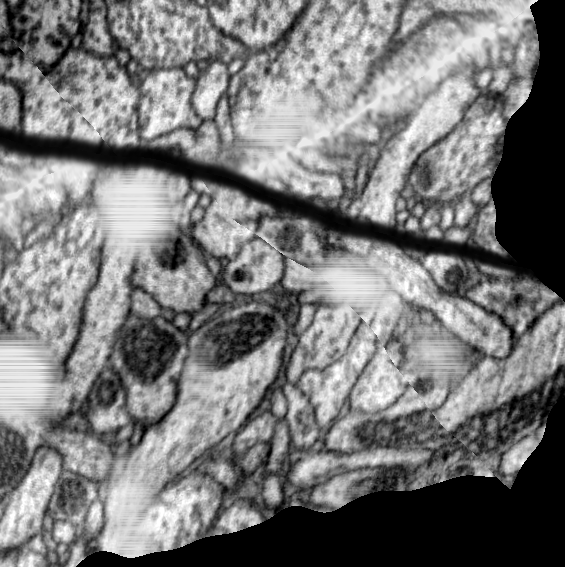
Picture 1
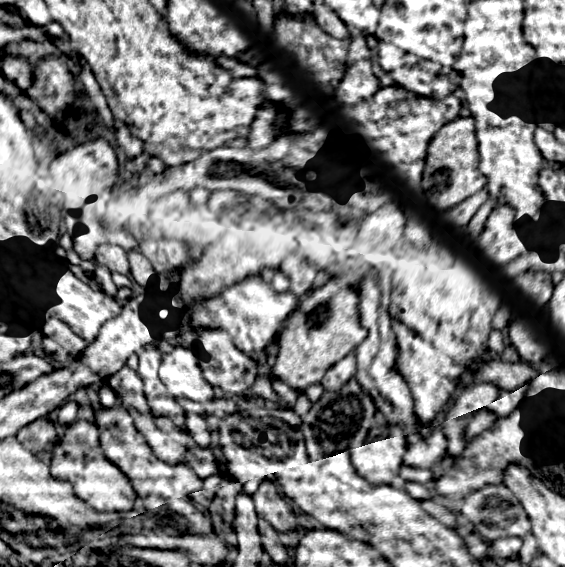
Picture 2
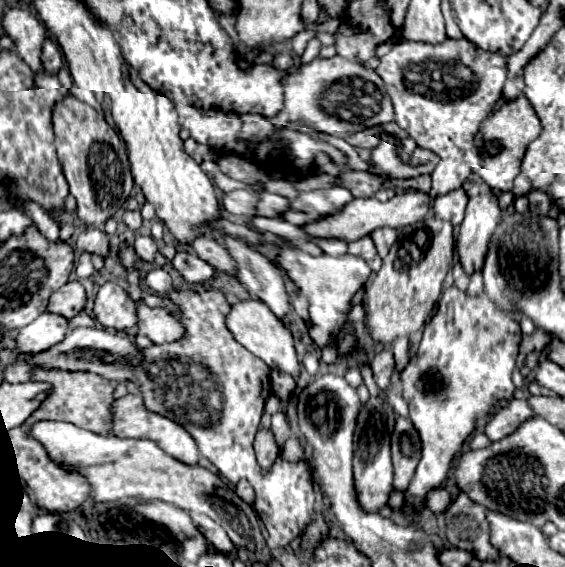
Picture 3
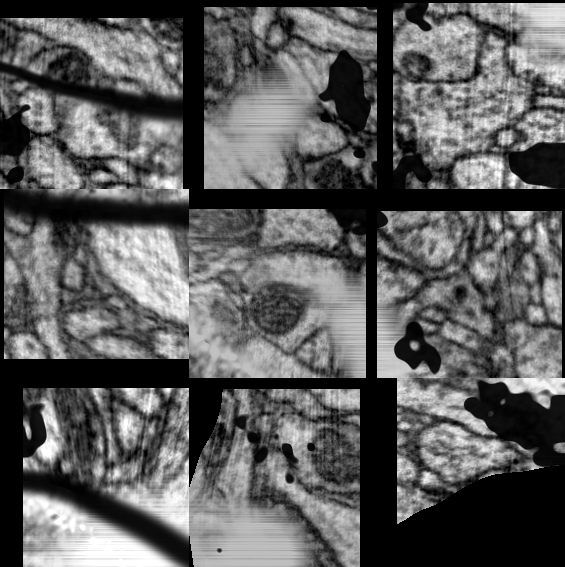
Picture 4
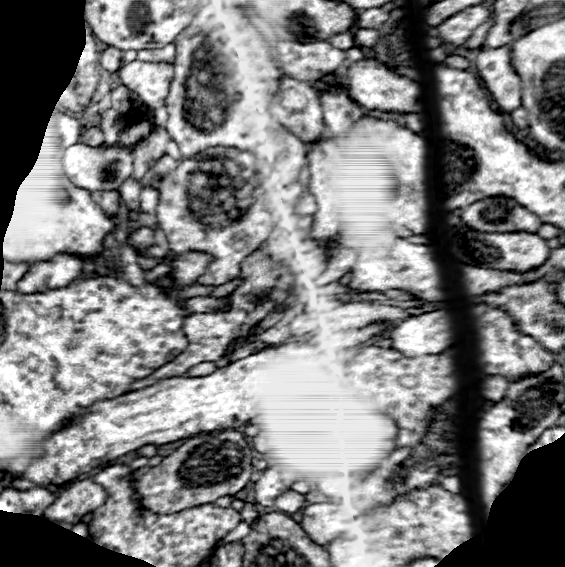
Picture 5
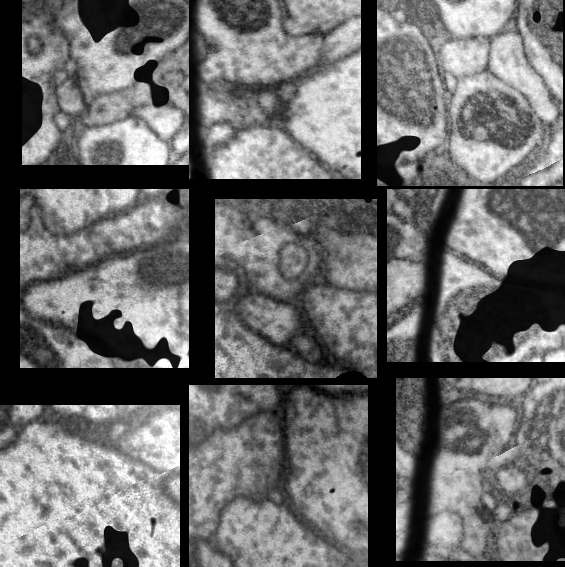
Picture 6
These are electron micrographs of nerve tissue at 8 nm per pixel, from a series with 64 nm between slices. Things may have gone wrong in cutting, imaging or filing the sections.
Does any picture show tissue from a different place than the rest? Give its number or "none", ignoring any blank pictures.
6

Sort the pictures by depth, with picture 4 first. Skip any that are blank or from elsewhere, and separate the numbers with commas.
4, 1, 2, 3, 5

